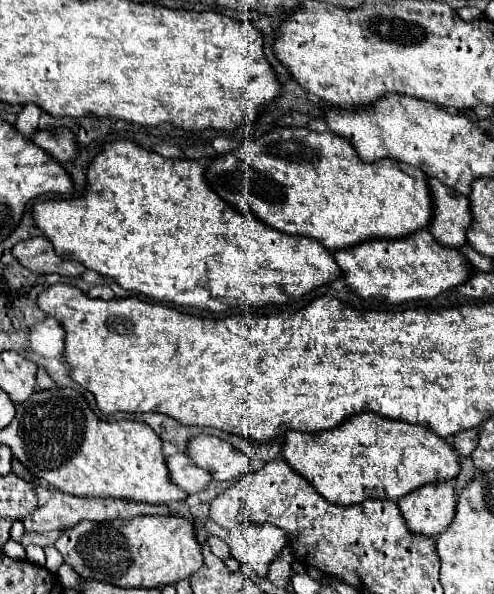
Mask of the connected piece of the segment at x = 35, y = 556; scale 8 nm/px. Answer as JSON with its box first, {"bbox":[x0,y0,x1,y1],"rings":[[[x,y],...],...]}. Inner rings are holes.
{"bbox":[25,545,45,567],"rings":[[[27,545],[25,553],[27,553],[27,561],[29,563],[37,563],[41,567],[45,565],[45,551],[43,551],[43,547],[39,547],[39,545]]]}

